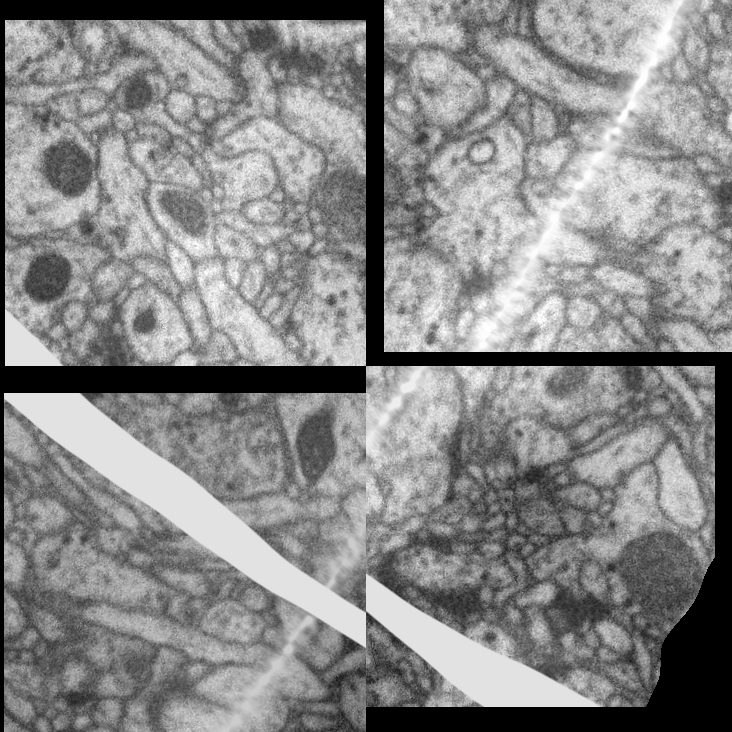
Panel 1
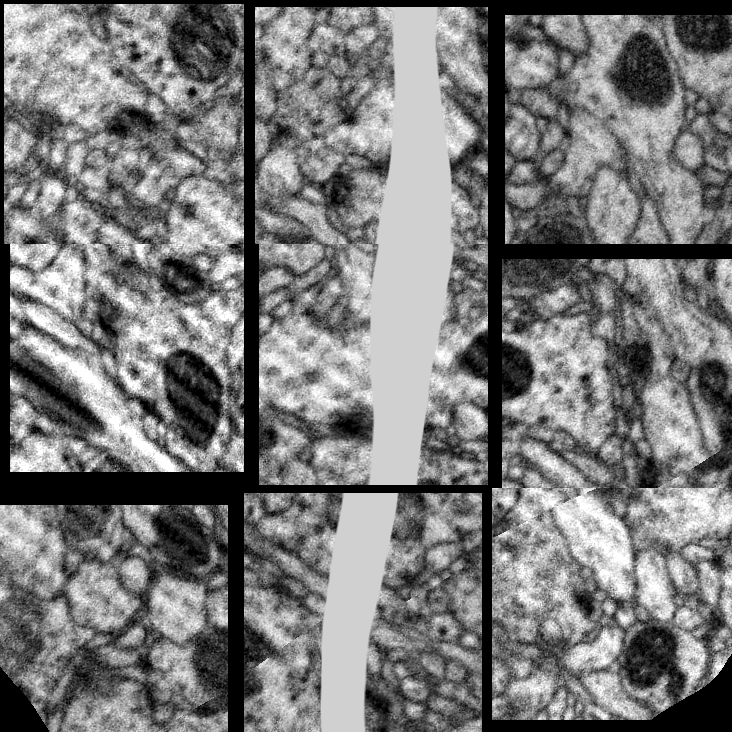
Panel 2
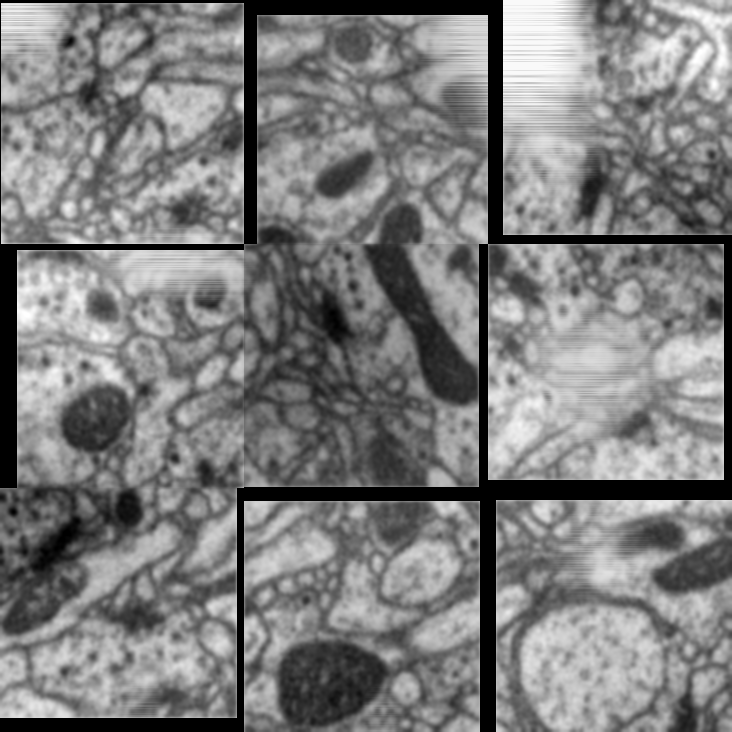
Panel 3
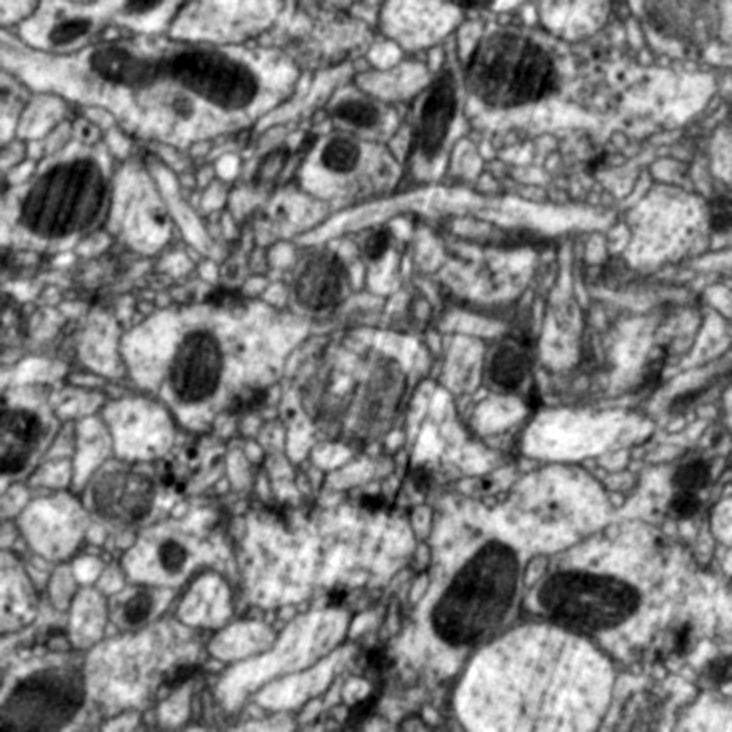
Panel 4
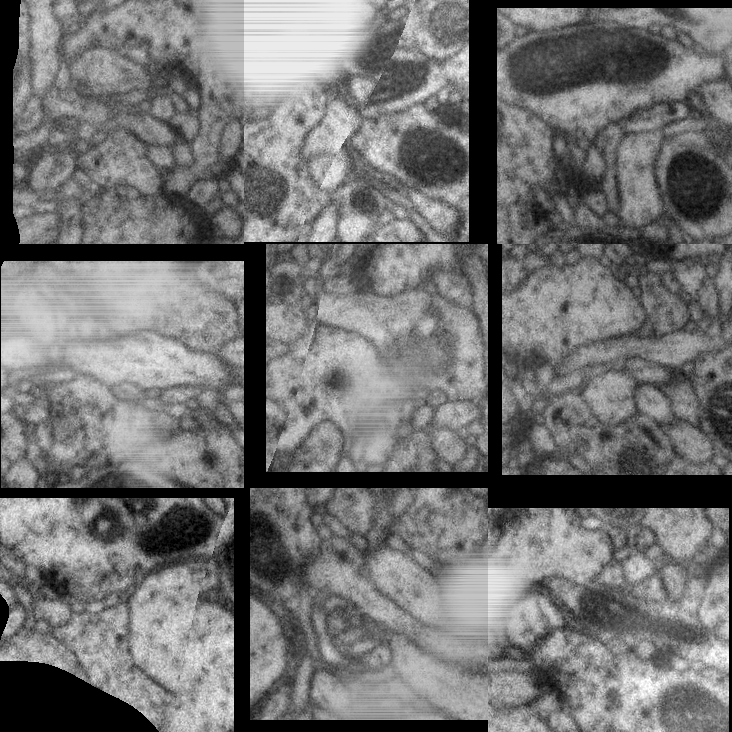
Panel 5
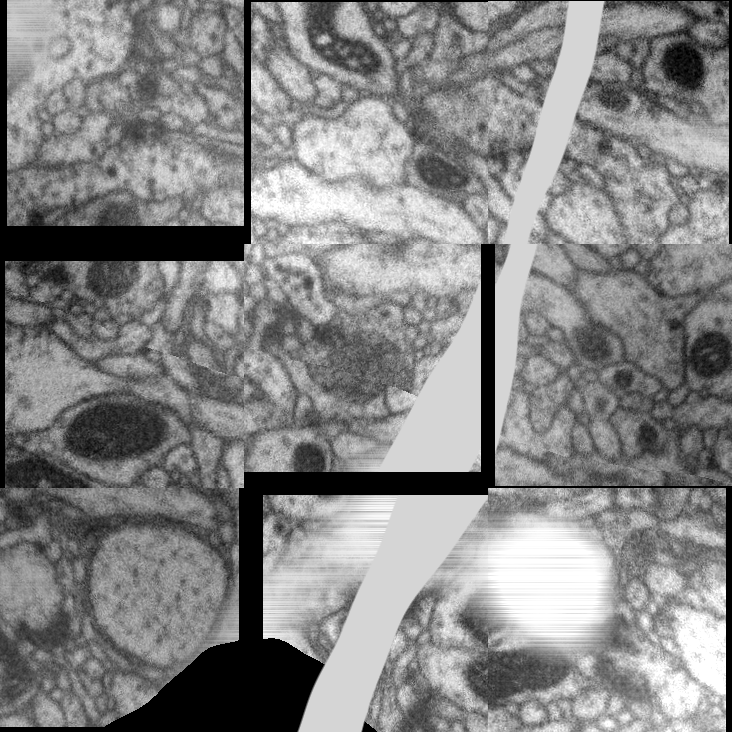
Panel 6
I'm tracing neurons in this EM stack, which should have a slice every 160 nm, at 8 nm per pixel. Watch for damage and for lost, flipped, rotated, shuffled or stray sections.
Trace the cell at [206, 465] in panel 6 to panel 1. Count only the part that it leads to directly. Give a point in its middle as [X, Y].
[546, 127]

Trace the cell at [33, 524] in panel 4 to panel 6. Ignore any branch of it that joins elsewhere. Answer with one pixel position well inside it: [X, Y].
[622, 302]

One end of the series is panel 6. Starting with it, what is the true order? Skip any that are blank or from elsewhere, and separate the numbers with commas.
6, 1, 3, 2, 5, 4

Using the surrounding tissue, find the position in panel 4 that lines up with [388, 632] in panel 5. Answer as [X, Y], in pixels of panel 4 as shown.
[357, 676]

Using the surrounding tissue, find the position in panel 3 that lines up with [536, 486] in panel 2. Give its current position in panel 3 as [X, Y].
[571, 328]

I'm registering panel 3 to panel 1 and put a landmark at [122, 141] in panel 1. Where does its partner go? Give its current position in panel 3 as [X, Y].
[152, 463]

